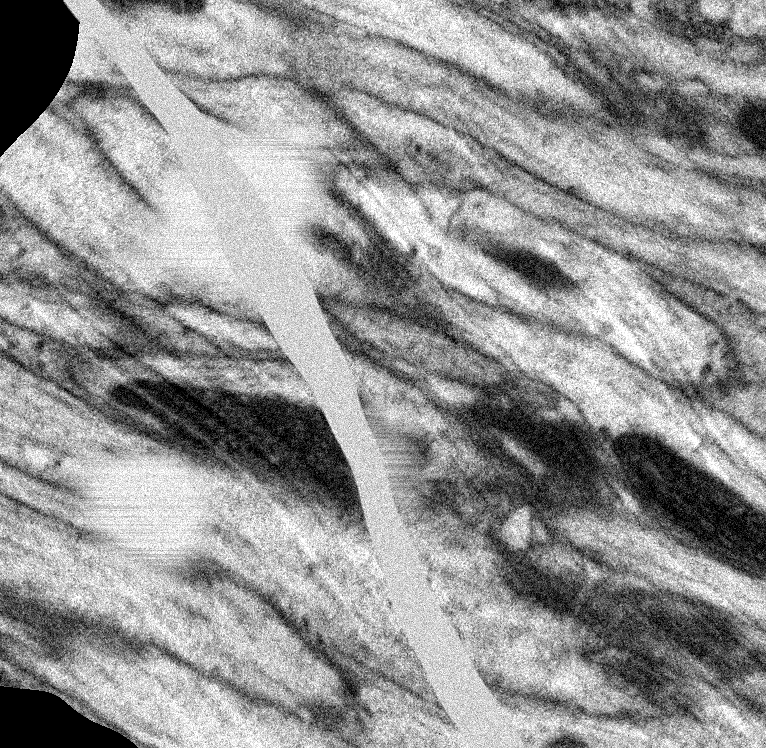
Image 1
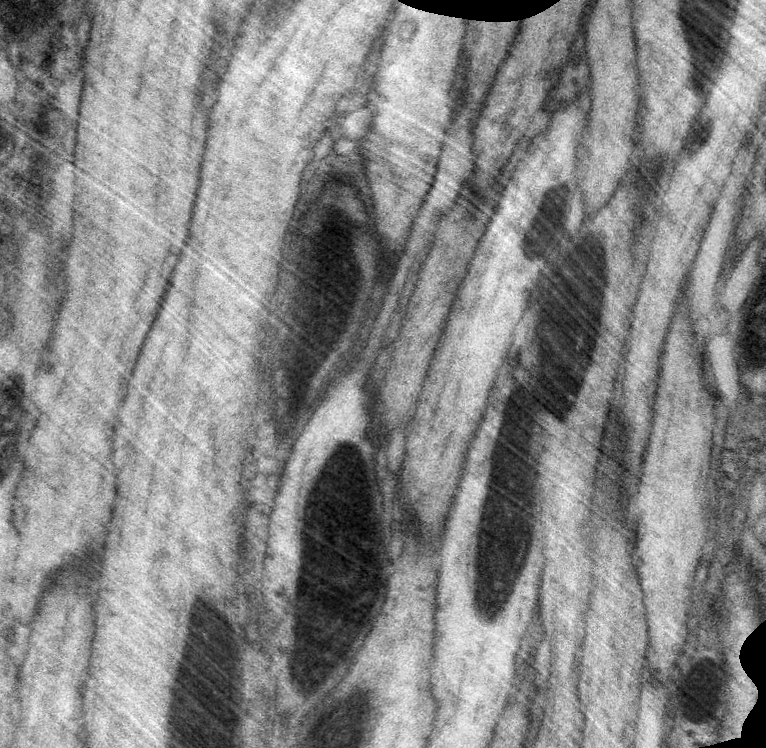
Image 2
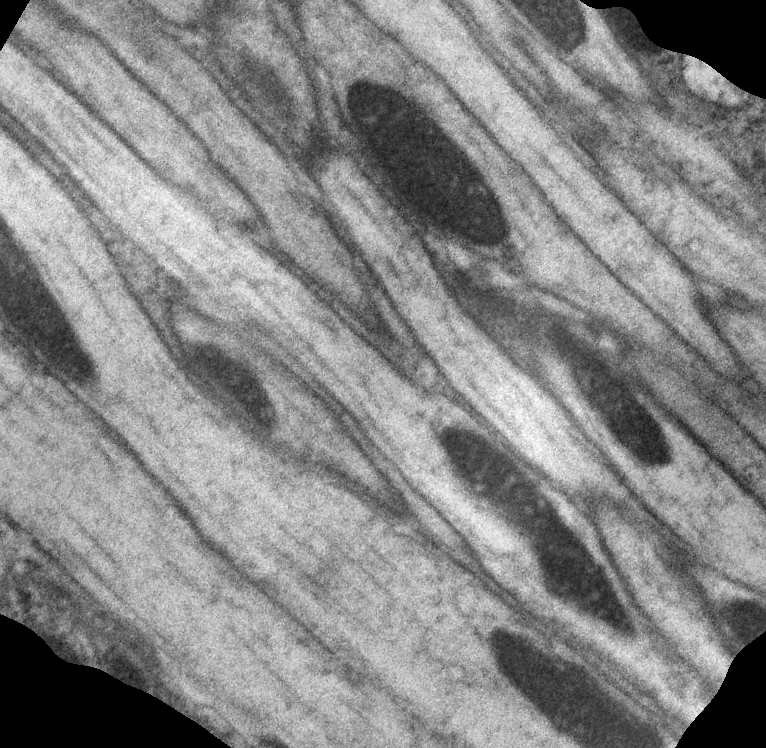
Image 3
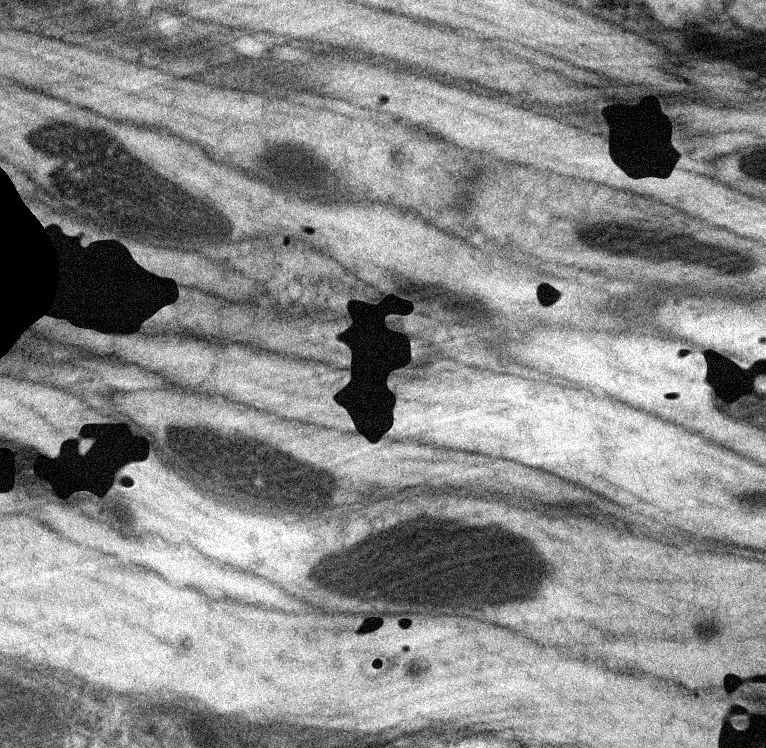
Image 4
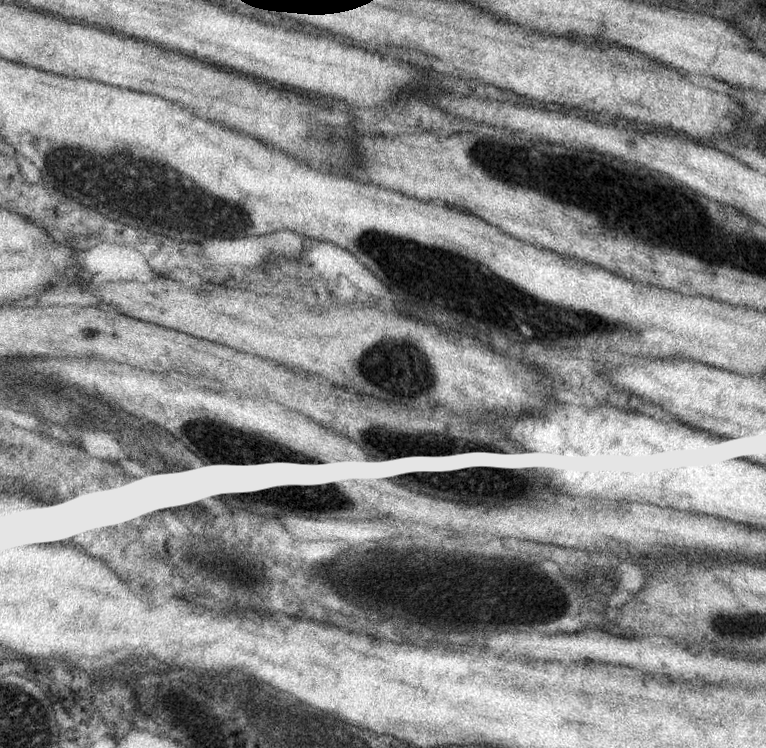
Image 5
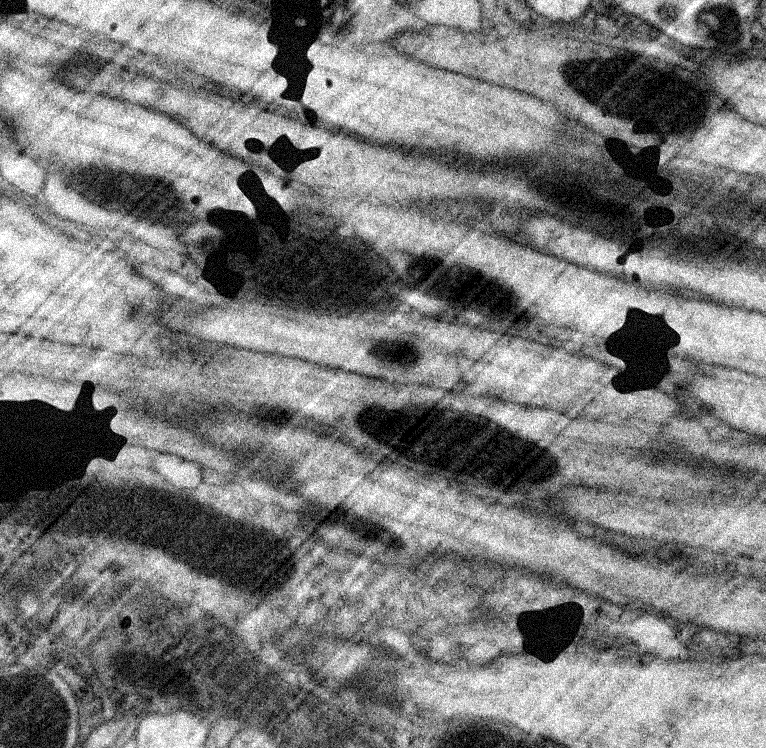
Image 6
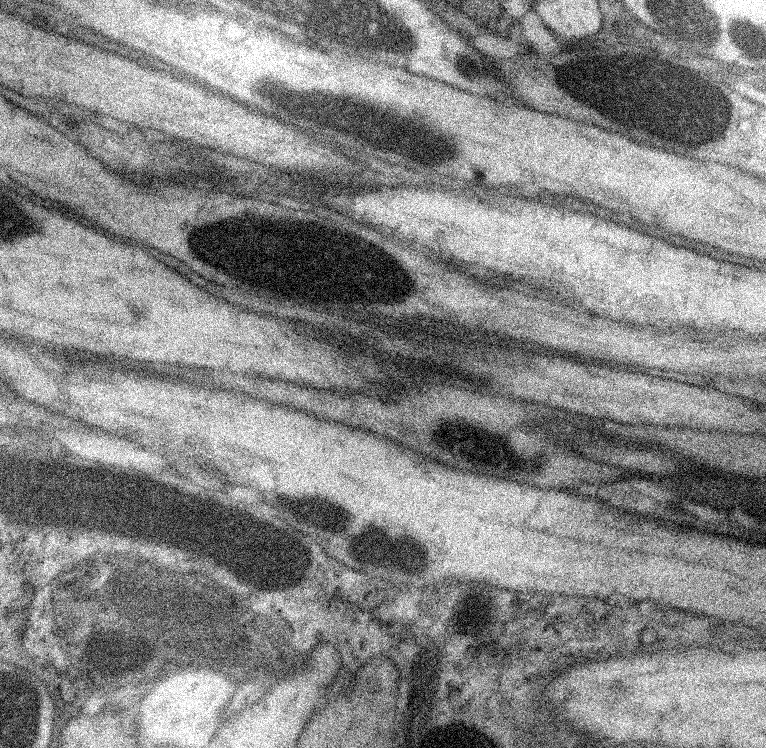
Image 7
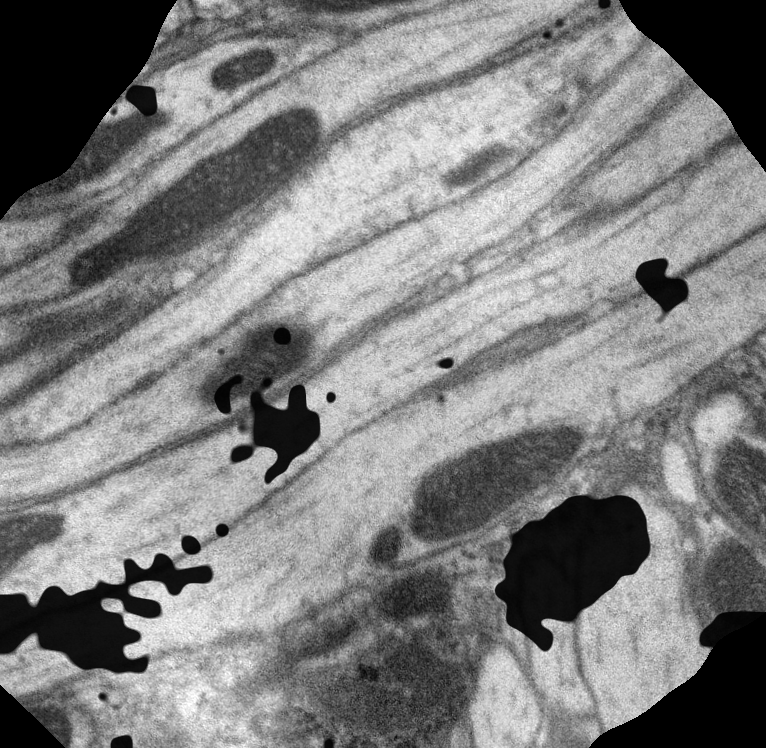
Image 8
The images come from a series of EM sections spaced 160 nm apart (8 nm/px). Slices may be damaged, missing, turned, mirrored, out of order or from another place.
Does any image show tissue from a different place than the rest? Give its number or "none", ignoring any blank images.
none

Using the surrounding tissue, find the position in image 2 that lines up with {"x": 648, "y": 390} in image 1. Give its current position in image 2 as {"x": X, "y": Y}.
{"x": 436, "y": 634}

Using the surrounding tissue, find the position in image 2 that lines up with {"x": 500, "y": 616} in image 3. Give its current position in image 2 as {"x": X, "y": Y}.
{"x": 237, "y": 623}

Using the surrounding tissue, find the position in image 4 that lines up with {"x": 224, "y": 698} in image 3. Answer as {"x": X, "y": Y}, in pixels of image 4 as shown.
{"x": 410, "y": 725}

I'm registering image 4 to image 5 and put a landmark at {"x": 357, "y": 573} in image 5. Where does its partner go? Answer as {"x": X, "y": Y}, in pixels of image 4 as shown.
{"x": 353, "y": 560}

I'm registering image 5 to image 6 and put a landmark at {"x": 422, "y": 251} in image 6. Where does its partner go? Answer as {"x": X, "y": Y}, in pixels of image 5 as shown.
{"x": 412, "y": 245}

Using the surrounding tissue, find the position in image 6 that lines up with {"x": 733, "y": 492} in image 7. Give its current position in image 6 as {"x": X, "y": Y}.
{"x": 727, "y": 511}

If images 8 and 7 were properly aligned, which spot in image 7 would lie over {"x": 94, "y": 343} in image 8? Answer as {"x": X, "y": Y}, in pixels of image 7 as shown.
{"x": 216, "y": 139}

